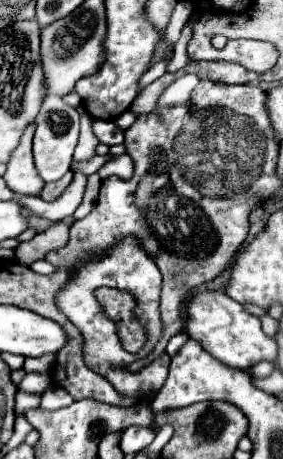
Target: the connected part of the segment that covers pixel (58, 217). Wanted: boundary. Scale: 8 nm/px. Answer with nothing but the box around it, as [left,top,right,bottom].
[16,173,86,221]

